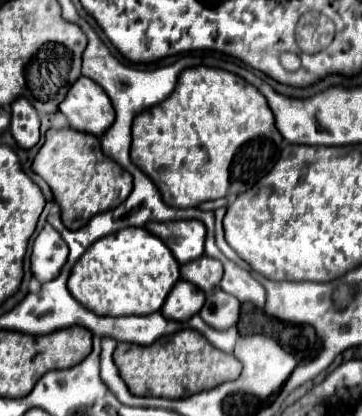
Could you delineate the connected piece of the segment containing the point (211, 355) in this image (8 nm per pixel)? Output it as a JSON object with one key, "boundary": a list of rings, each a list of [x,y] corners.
{"boundary":[[[180,329],[168,337],[156,339],[152,345],[130,345],[118,343],[114,351],[114,363],[126,381],[130,393],[150,395],[150,397],[190,397],[198,391],[212,389],[220,383],[232,381],[240,375],[242,367],[238,359],[212,347],[198,331]]]}

